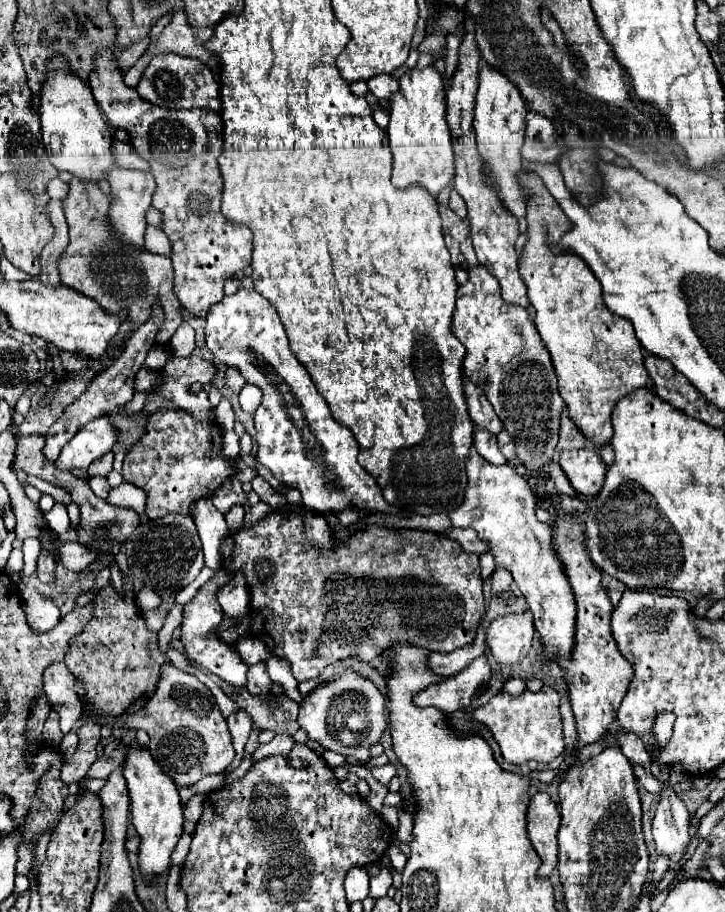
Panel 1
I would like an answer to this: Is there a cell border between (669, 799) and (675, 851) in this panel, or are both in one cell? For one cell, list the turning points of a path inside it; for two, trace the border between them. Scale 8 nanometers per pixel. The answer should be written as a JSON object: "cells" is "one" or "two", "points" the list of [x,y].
{"cells":"one","points":[[676,809],[682,837]]}

